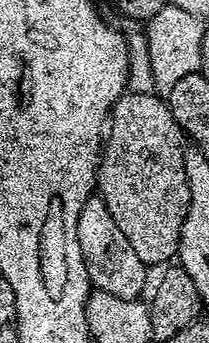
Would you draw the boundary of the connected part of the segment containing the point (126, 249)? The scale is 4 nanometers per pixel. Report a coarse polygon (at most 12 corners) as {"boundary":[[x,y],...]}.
{"boundary":[[81,211],[92,287],[136,301],[149,267],[109,212]]}

